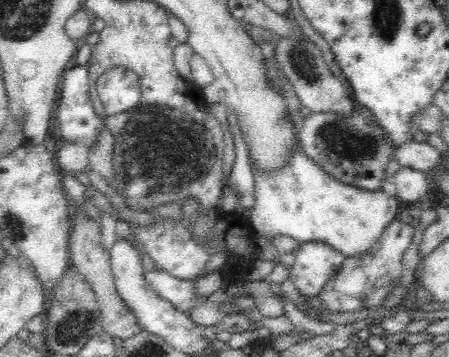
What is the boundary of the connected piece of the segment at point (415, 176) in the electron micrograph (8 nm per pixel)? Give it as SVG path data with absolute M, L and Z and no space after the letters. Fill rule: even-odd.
M401 167L391 179L396 186L396 197L403 205L410 206L431 190L426 173L410 167Z

